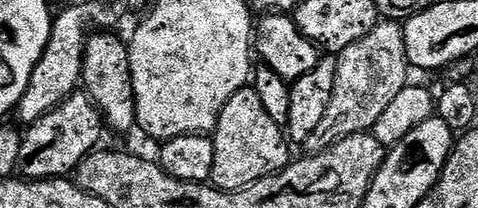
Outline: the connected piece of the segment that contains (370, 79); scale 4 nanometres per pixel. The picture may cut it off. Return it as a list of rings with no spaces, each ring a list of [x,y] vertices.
[[[396,20],[377,21],[376,27],[362,40],[350,44],[350,48],[340,51],[336,58],[334,92],[326,108],[322,124],[318,124],[315,136],[308,139],[309,151],[319,152],[330,148],[338,140],[351,134],[363,134],[376,125],[378,116],[390,108],[394,96],[409,85],[410,67],[404,43],[404,28]]]

